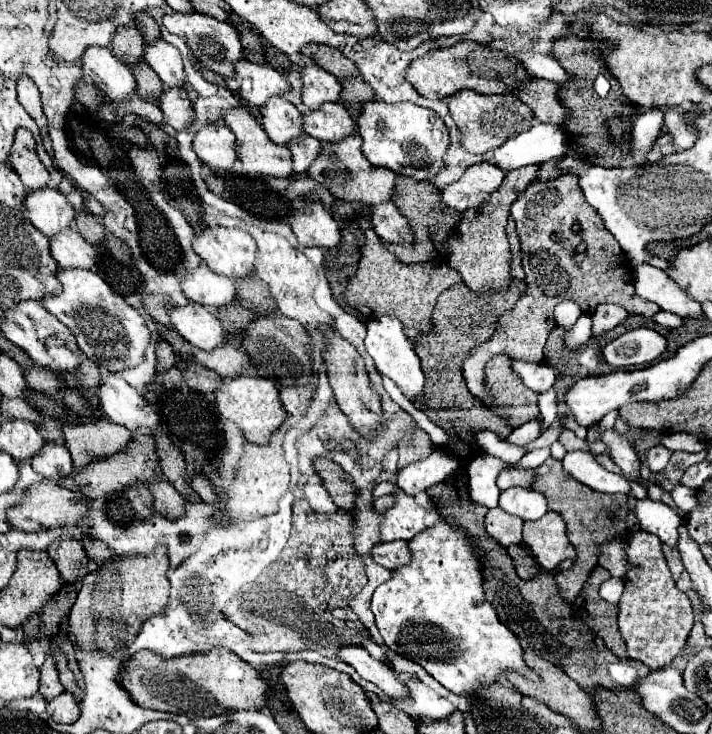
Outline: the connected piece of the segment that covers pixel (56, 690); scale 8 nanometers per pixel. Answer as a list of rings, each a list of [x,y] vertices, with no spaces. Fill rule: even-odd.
[[[47,654],[45,662],[41,664],[41,680],[39,680],[39,692],[51,700],[55,696],[61,694],[61,682],[59,682],[59,672],[55,668],[55,658],[51,654]]]

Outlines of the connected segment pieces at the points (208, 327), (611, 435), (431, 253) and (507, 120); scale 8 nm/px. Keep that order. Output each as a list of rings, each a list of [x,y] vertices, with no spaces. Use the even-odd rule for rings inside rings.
[[[187,304],[177,306],[169,310],[169,318],[173,328],[191,344],[201,350],[213,350],[217,346],[223,346],[225,332],[223,324],[215,318],[213,312],[199,304]]]
[[[617,410],[609,412],[607,416],[603,416],[603,420],[595,422],[595,426],[599,428],[601,432],[601,442],[607,446],[605,454],[615,460],[615,464],[629,476],[629,480],[639,480],[639,460],[637,460],[637,454],[633,450],[633,446],[623,438],[619,436],[619,432],[613,428],[613,422],[617,418]]]
[[[399,176],[399,188],[395,188],[393,204],[397,204],[399,212],[403,212],[403,216],[409,220],[411,232],[415,236],[415,242],[411,246],[401,248],[399,250],[401,254],[397,254],[397,258],[409,264],[409,262],[423,262],[423,260],[443,256],[443,244],[455,232],[455,226],[459,224],[461,214],[443,206],[439,198],[439,190],[429,180],[417,182],[417,180],[411,180],[409,176]]]
[[[463,90],[455,96],[449,96],[449,112],[461,132],[463,148],[471,154],[485,154],[487,150],[499,148],[503,140],[525,132],[525,128],[533,124],[533,112],[525,104],[521,104],[521,100],[517,100],[513,94],[483,96],[473,90]]]

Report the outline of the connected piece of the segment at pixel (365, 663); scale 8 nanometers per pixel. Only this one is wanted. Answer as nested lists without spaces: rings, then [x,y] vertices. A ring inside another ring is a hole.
[[[345,642],[345,644],[341,644],[337,656],[339,656],[339,660],[353,666],[359,672],[361,678],[377,684],[387,696],[397,698],[397,700],[409,698],[409,692],[407,692],[405,684],[395,676],[395,672],[385,662],[375,660],[365,648]]]

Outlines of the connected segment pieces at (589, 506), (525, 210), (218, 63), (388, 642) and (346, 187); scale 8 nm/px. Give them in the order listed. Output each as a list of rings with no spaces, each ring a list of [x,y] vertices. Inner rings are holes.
[[[551,458],[545,464],[541,464],[539,468],[535,468],[533,490],[541,492],[547,498],[549,510],[555,510],[565,520],[567,538],[577,552],[573,566],[569,570],[555,574],[557,588],[559,588],[563,600],[571,604],[575,600],[575,596],[579,594],[579,588],[591,574],[591,570],[597,566],[599,546],[603,546],[603,544],[611,542],[613,538],[623,536],[627,532],[627,526],[625,526],[625,516],[627,516],[625,500],[627,498],[625,498],[625,494],[601,494],[577,480],[571,480],[571,476],[567,476],[563,472],[561,460],[555,460],[555,458]]]
[[[563,174],[547,182],[531,182],[511,206],[511,218],[515,220],[521,242],[521,264],[525,270],[527,294],[517,300],[513,310],[499,316],[495,334],[487,342],[473,348],[469,358],[463,362],[467,388],[479,398],[485,398],[487,394],[483,388],[483,376],[485,364],[491,356],[507,354],[515,360],[543,360],[543,346],[547,334],[553,328],[553,310],[563,300],[577,302],[585,314],[593,314],[595,308],[605,302],[619,304],[629,314],[639,314],[645,318],[653,318],[659,312],[657,304],[639,298],[633,284],[625,282],[625,278],[631,274],[629,260],[619,248],[615,236],[603,226],[599,214],[587,204],[587,200],[583,200],[581,188],[573,174]],[[553,232],[569,236],[569,244],[555,244],[551,240]],[[579,232],[583,244],[587,246],[587,258],[583,260],[583,264],[575,262],[573,258],[573,248],[579,246]]]
[[[167,12],[167,14],[163,14],[163,26],[171,34],[181,36],[199,62],[203,62],[207,68],[211,68],[213,72],[217,72],[225,78],[233,76],[233,72],[235,72],[233,62],[243,58],[243,46],[239,42],[237,30],[227,22],[215,20],[213,16],[199,14],[199,12]]]
[[[443,522],[419,532],[419,536],[409,540],[411,562],[403,568],[397,568],[391,580],[383,582],[371,600],[371,610],[375,614],[377,628],[383,636],[383,642],[389,650],[421,664],[441,686],[455,694],[471,694],[479,686],[489,686],[493,682],[505,682],[503,672],[515,670],[529,680],[539,680],[539,676],[527,668],[523,662],[523,648],[507,626],[497,618],[495,608],[485,602],[483,576],[477,566],[477,556],[473,540],[461,530],[451,528]]]
[[[347,136],[347,140],[341,140],[339,144],[331,144],[331,156],[329,162],[315,162],[307,170],[307,174],[329,188],[329,192],[345,202],[361,202],[361,204],[379,204],[385,200],[391,200],[397,174],[387,168],[375,168],[363,154],[361,154],[361,136]]]

